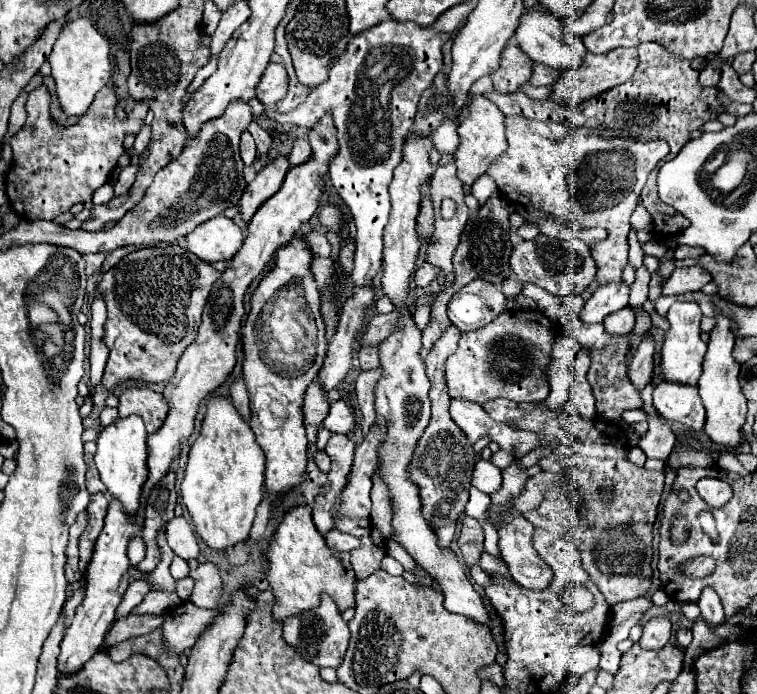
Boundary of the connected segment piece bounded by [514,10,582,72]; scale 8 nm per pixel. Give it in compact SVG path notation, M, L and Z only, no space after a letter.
M526 12L520 18L514 42L530 56L532 62L540 62L560 72L582 64L580 58L568 56L564 26L550 12Z

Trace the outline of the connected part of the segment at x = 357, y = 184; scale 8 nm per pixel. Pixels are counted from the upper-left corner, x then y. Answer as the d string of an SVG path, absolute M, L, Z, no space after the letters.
M462 2L452 6L448 12L444 12L434 24L430 26L420 26L412 22L396 22L396 20L386 20L366 32L356 34L350 42L344 54L338 56L334 66L330 68L330 76L324 84L318 84L316 88L310 88L310 94L300 108L294 108L288 114L280 114L276 110L266 112L272 120L280 124L296 124L304 128L314 128L318 120L324 118L324 114L330 114L336 126L336 136L338 136L338 152L330 160L330 180L332 186L338 190L340 198L346 202L346 206L352 212L354 224L356 224L356 254L354 254L354 268L350 274L350 280L354 286L370 286L378 270L382 268L382 232L388 222L390 214L390 198L388 198L388 184L392 180L394 168L402 160L402 144L406 136L412 130L414 124L414 114L416 114L416 104L426 90L434 76L442 70L442 46L446 42L446 34L450 36L462 22L464 18L472 12L470 2Z

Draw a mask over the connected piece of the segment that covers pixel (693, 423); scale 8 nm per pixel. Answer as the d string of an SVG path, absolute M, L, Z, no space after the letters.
M662 382L654 388L654 408L666 420L684 424L690 430L702 430L704 406L698 396L698 386Z

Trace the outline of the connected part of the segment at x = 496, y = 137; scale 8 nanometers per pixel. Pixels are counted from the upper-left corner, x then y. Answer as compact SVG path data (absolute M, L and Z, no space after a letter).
M476 94L470 98L468 116L458 126L458 134L460 134L460 146L454 154L458 178L464 184L474 184L476 178L480 178L488 170L488 166L504 152L504 148L508 148L506 136L504 136L504 114L486 96Z

